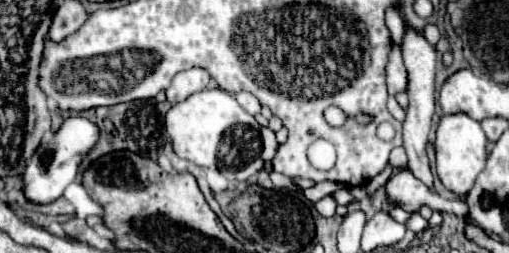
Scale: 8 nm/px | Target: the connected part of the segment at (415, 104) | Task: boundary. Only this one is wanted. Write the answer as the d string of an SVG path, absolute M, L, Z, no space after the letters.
M404 24L404 38L402 38L400 48L402 48L404 66L408 70L408 90L406 92L410 98L410 104L406 108L406 120L402 124L404 148L408 154L408 168L414 172L414 176L418 176L418 180L422 180L426 186L432 186L432 172L430 172L428 158L426 158L426 140L428 140L430 122L432 122L432 114L434 114L434 72L436 72L436 54L438 52L428 44L424 34L410 24Z

